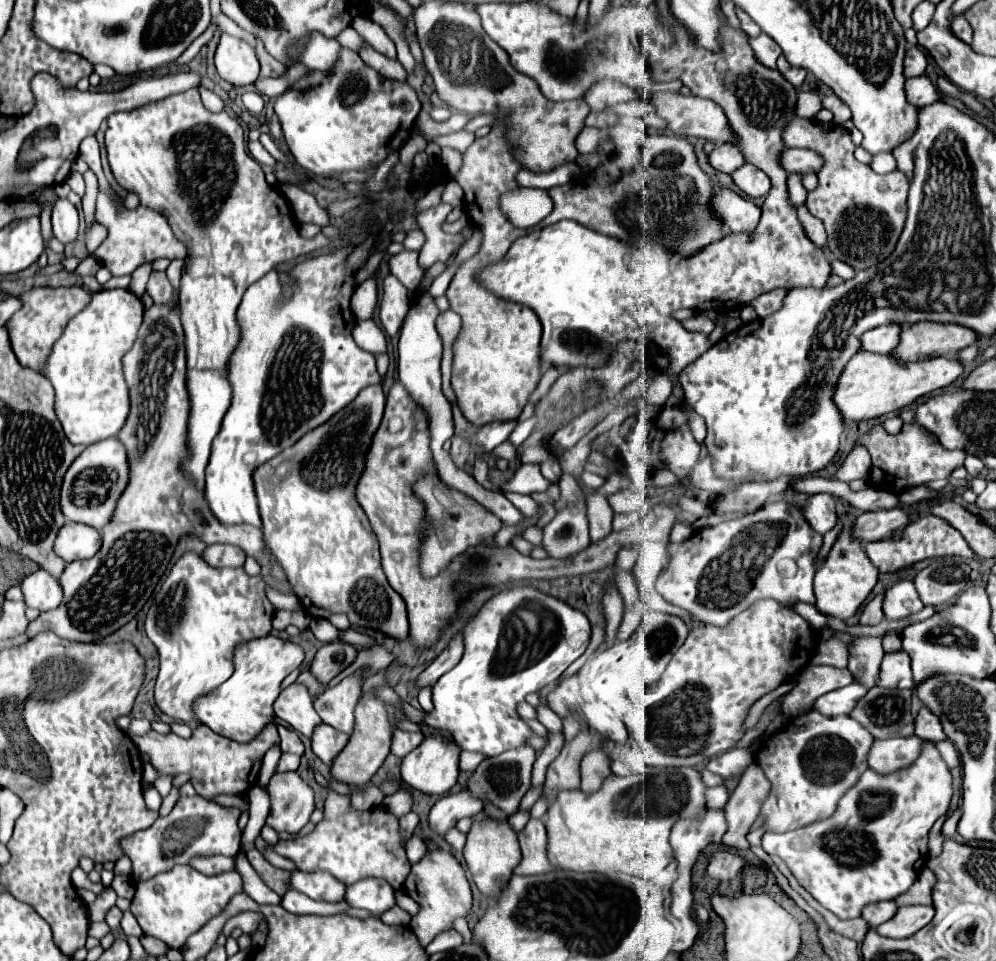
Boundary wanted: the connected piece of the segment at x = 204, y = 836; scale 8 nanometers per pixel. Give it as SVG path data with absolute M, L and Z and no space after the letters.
M202 796L180 798L168 816L158 818L150 828L120 840L124 856L132 860L132 882L150 880L156 874L172 870L174 864L190 864L190 860L198 856L236 856L240 852L238 816L238 808L228 812L228 808L204 800Z

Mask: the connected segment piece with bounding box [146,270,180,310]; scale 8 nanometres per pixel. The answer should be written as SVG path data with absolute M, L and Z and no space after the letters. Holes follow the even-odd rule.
M152 272L150 280L148 280L148 286L146 286L146 292L152 296L154 304L158 306L170 306L172 310L180 310L180 302L174 298L176 292L172 288L172 284L168 282L166 278L166 272ZM176 300L176 302L174 302Z

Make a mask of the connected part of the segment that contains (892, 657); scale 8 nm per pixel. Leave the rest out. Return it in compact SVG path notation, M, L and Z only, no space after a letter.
M904 650L884 654L884 660L880 664L878 686L882 686L882 688L916 688L912 670L910 670L910 660Z

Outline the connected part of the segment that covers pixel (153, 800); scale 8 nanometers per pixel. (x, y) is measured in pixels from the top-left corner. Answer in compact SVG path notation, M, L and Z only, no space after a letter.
M152 786L152 788L144 790L144 800L146 800L146 806L148 806L148 808L158 810L158 808L160 808L160 802L162 802L162 796L160 796L160 792Z

